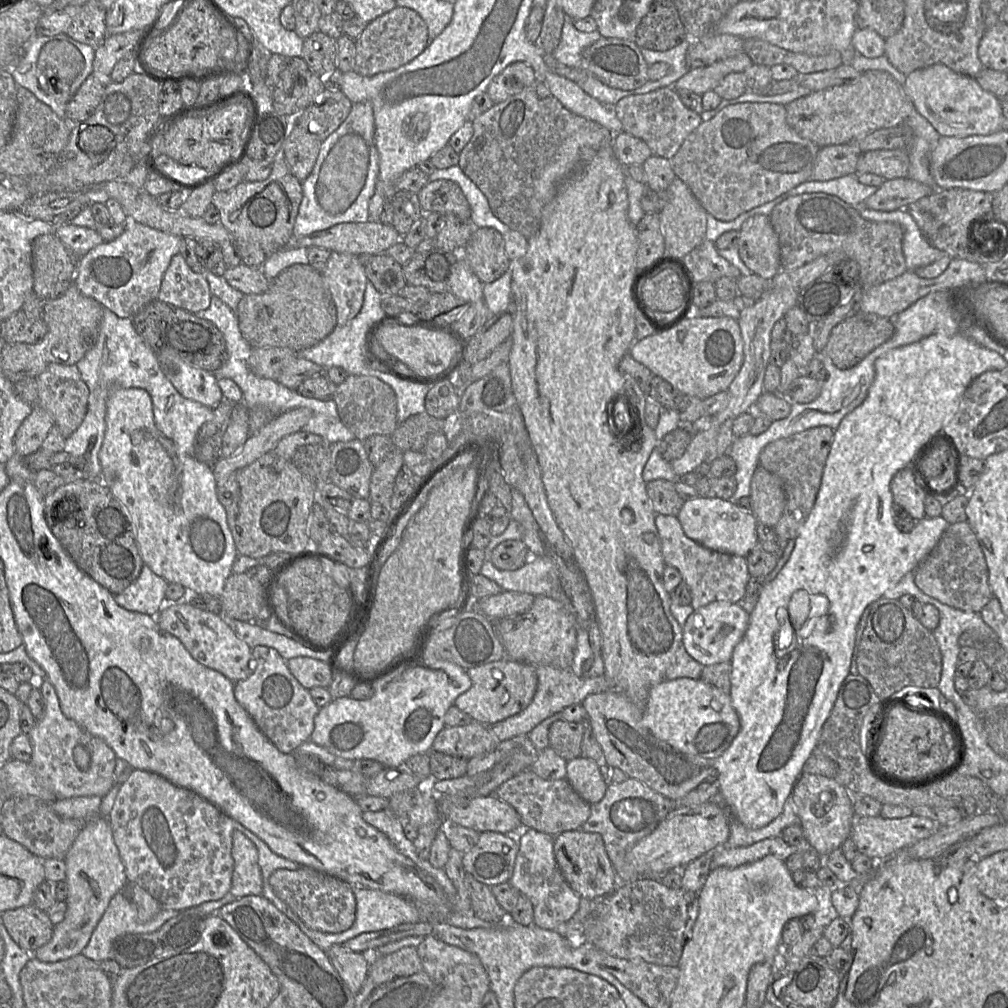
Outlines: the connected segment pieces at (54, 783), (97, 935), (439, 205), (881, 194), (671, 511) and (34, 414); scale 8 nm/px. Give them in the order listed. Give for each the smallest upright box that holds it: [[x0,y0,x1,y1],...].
[[28,679,115,799],[81,892,179,963],[418,180,471,220],[862,177,933,211],[646,479,684,516],[15,404,54,457]]

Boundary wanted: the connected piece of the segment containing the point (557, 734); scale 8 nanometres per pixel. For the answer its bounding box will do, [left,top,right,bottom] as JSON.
[548,719,585,762]

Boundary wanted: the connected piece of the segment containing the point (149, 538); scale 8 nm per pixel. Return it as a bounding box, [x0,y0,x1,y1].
[98,389,238,596]

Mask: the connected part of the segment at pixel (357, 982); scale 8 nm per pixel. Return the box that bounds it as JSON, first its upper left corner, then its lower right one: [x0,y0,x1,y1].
[326,944,370,995]

